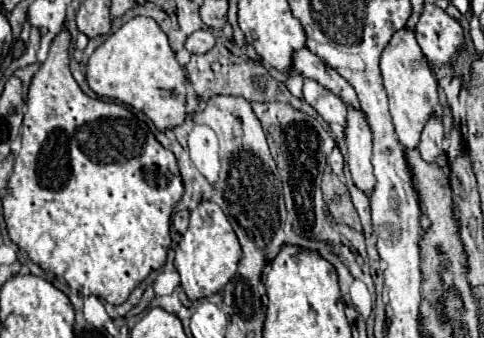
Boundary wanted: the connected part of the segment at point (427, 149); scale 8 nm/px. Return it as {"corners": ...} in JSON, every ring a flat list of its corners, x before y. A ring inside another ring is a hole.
{"corners":[[431,120,427,128,421,134,419,142,419,154,425,162,435,164,437,158,443,154,443,124,441,120]]}

